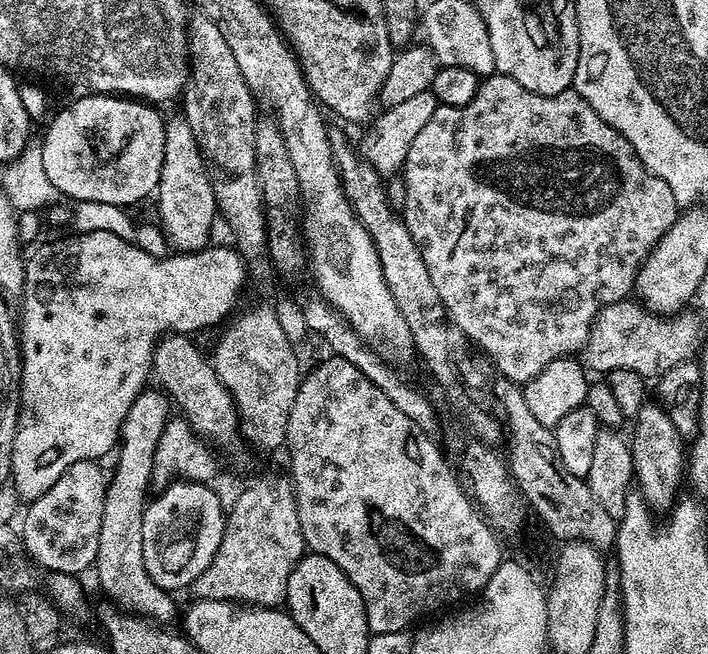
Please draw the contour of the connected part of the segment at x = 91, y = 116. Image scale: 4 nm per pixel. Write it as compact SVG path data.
M115 94L82 96L71 102L53 118L48 133L42 136L42 166L46 166L46 178L50 178L57 193L69 196L72 202L110 202L121 206L133 206L147 196L149 199L160 181L165 117L159 116L151 103Z

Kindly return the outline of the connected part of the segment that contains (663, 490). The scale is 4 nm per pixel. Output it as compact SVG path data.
M645 402L633 424L630 443L635 487L653 513L667 513L681 495L680 483L686 480L686 442L659 403Z

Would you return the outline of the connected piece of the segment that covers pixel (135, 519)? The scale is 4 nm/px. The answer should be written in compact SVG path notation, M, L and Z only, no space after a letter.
M145 387L134 398L120 427L118 464L110 472L106 498L102 502L102 530L98 530L94 573L101 590L112 599L109 601L115 607L168 626L178 616L176 604L172 601L173 593L158 586L158 582L150 578L146 570L146 558L142 554L142 518L150 499L154 454L158 450L158 438L162 438L162 430L170 418L169 397L163 391L153 388Z

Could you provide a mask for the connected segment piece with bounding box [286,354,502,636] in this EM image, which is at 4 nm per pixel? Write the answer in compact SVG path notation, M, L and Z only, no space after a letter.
M332 354L328 358L329 360L322 361L309 376L307 373L301 379L298 398L294 398L294 410L290 410L286 453L288 452L288 464L292 467L290 479L296 494L298 522L302 526L305 545L315 555L330 558L330 562L334 562L334 566L338 566L342 574L346 574L346 578L350 578L350 582L354 582L354 586L362 594L369 633L381 636L391 632L403 632L413 627L419 621L416 620L419 616L424 616L427 612L436 612L443 604L452 604L463 596L471 597L473 594L479 594L486 586L486 582L490 582L490 574L498 570L502 559L500 544L492 533L493 525L478 511L465 485L461 481L461 485L456 481L447 458L440 453L440 448L436 445L437 441L420 432L418 426L402 414L394 402L390 402L386 395L382 394L382 390L374 386L357 367L344 361L340 356Z

